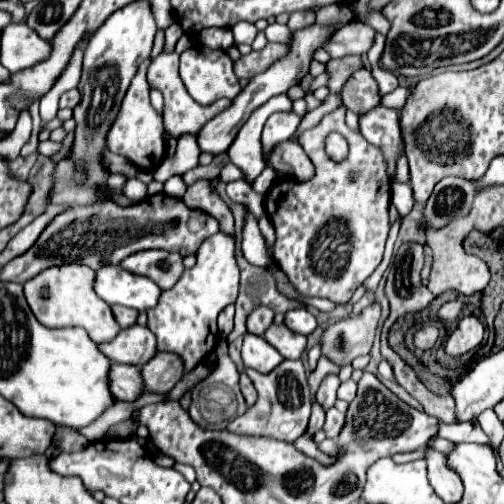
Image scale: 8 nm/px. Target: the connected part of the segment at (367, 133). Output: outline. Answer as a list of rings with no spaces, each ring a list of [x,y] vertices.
[[[377,106],[369,110],[367,114],[359,116],[359,126],[361,126],[361,134],[365,136],[365,140],[381,148],[385,162],[387,162],[387,172],[393,178],[397,158],[405,154],[403,136],[399,130],[399,112],[389,110],[385,106]]]

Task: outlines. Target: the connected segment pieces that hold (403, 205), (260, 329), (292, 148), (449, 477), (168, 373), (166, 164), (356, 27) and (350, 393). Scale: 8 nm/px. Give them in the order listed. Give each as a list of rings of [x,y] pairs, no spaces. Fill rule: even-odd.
[[[393,182],[391,184],[391,202],[397,206],[401,216],[407,216],[413,208],[411,200],[411,186],[409,182]]]
[[[267,306],[255,308],[247,318],[247,330],[257,336],[263,336],[267,332],[269,324],[273,324],[273,310]]]
[[[295,140],[277,144],[269,158],[275,170],[293,176],[293,180],[313,178],[313,162],[309,160],[309,156],[305,156],[305,150]]]
[[[425,446],[425,462],[429,468],[429,482],[443,502],[457,502],[463,496],[461,476],[445,464],[445,454]]]
[[[159,352],[141,368],[141,372],[147,392],[165,394],[185,376],[185,364],[171,352]]]
[[[179,136],[179,144],[177,144],[177,152],[173,158],[165,158],[161,162],[161,166],[157,166],[153,170],[155,180],[165,182],[169,176],[173,174],[185,174],[187,170],[197,166],[197,158],[199,158],[199,146],[195,136]]]
[[[359,20],[347,22],[347,26],[337,28],[333,36],[325,42],[325,52],[329,52],[331,58],[343,58],[349,54],[365,54],[373,44],[375,30],[367,24],[361,24]]]
[[[347,380],[347,382],[341,382],[341,386],[337,390],[337,398],[351,402],[355,398],[355,392],[357,392],[357,384],[353,380]]]

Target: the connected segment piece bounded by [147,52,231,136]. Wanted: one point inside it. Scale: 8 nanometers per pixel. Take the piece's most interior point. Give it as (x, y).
(182, 114)

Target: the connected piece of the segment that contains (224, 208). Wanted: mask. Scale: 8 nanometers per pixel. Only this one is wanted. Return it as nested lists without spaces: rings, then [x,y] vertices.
[[[211,180],[193,182],[187,188],[187,192],[183,196],[183,202],[189,208],[197,208],[197,210],[203,210],[203,212],[211,214],[213,218],[219,220],[223,232],[233,234],[233,214],[231,214],[229,206],[221,200],[217,190],[211,186]]]

